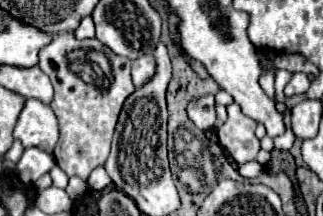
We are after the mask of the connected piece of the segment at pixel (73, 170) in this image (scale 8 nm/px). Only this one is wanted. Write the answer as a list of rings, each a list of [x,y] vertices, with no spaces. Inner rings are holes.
[[[72,33],[56,35],[52,43],[44,47],[44,51],[40,51],[40,69],[52,79],[52,85],[54,85],[54,101],[50,107],[56,113],[58,123],[60,123],[60,141],[54,149],[54,157],[56,157],[56,165],[68,177],[80,177],[86,181],[92,169],[104,165],[110,153],[110,141],[112,141],[112,133],[114,133],[120,109],[126,97],[134,93],[134,83],[130,79],[130,67],[132,67],[130,59],[124,59],[112,53],[112,49],[108,49],[98,39],[78,41]],[[74,49],[96,49],[96,51],[102,51],[110,59],[114,81],[108,91],[100,91],[96,85],[84,83],[76,73],[70,71],[66,55]]]

